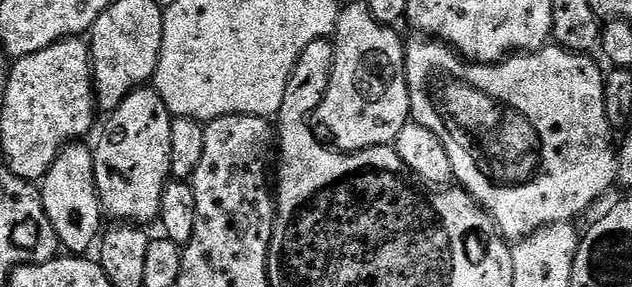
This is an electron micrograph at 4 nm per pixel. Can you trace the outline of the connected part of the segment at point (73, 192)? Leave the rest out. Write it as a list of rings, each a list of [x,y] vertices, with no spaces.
[[[68,143],[41,180],[40,194],[46,215],[57,232],[60,245],[72,255],[81,256],[98,241],[103,209],[96,188],[94,151],[86,143]]]

